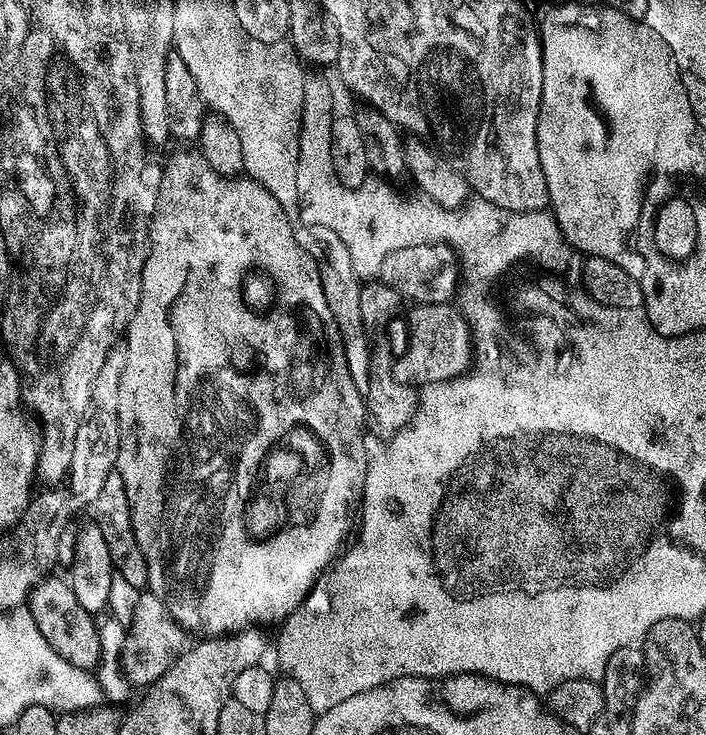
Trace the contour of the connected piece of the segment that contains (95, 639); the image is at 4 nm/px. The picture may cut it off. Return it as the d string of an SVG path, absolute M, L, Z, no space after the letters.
M48 577L43 583L32 589L26 607L31 612L40 633L70 665L87 671L95 671L100 665L101 646L98 632L99 625L95 617L88 611L82 610L74 596L71 585L64 581Z

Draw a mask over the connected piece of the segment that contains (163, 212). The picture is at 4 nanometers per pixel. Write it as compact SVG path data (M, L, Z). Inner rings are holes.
M199 154L176 156L160 172L160 186L156 190L156 205L154 206L152 221L148 227L148 257L142 270L140 297L138 298L136 313L133 314L126 333L126 367L122 369L122 382L118 386L118 418L120 419L120 449L116 459L115 472L122 474L122 482L126 485L126 498L130 502L134 538L138 538L138 546L146 558L146 570L148 571L147 591L153 592L158 596L173 619L178 621L189 633L201 632L201 637L213 638L215 636L227 636L229 632L240 632L243 628L268 626L271 620L283 621L293 609L302 604L305 596L311 592L312 585L321 579L325 569L337 559L342 545L349 539L348 531L351 528L353 531L354 528L354 509L357 507L358 501L363 497L364 479L368 473L368 465L370 463L369 457L364 457L364 436L366 437L364 398L362 393L354 386L354 380L350 378L350 370L346 367L346 354L340 341L340 332L337 330L334 318L330 314L330 308L326 306L326 296L322 294L322 282L316 269L316 263L310 258L310 254L306 254L306 250L302 250L302 246L298 246L293 221L288 220L275 198L255 180L219 176L204 161L204 157ZM253 270L259 270L261 273L267 274L270 280L270 275L272 275L273 281L271 280L271 283L274 285L277 294L274 307L267 314L257 314L251 307L248 309L244 305L246 296L242 291L242 285Z

